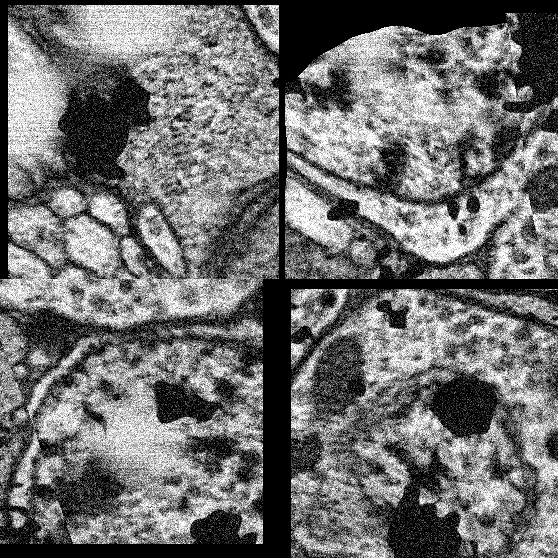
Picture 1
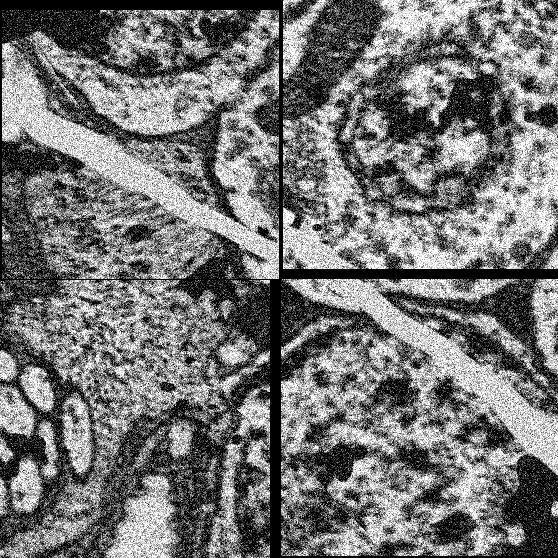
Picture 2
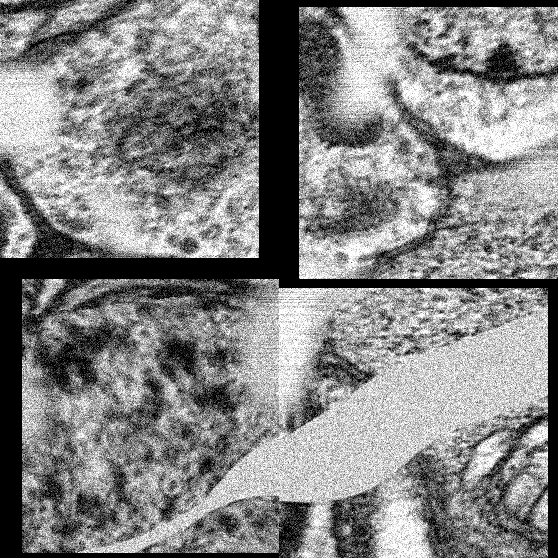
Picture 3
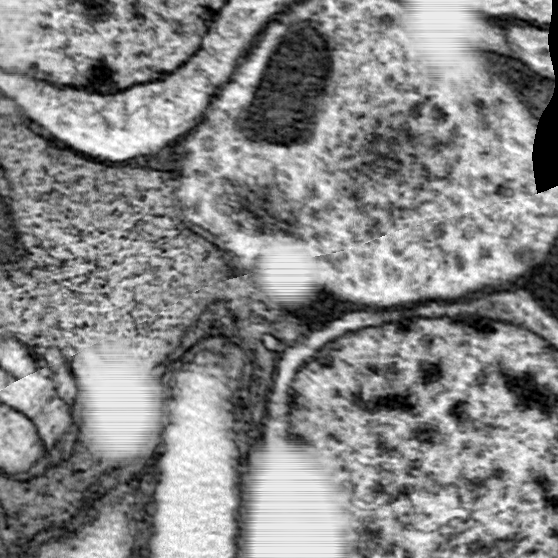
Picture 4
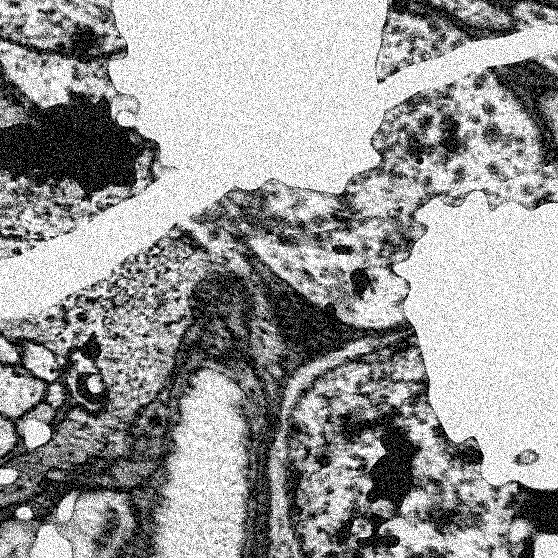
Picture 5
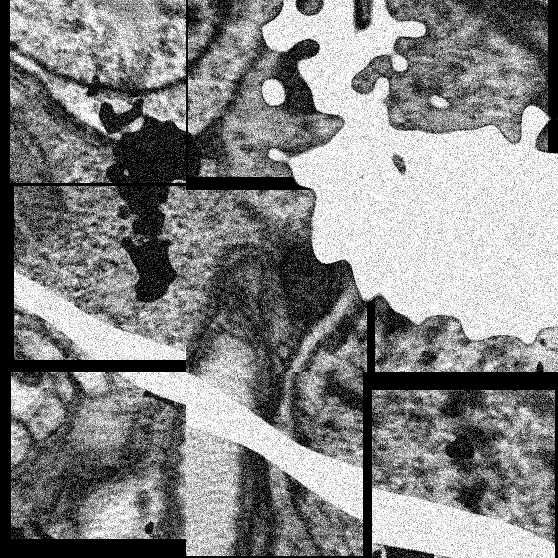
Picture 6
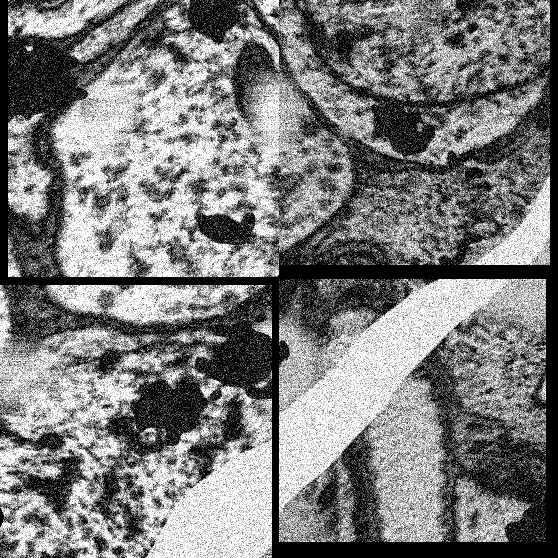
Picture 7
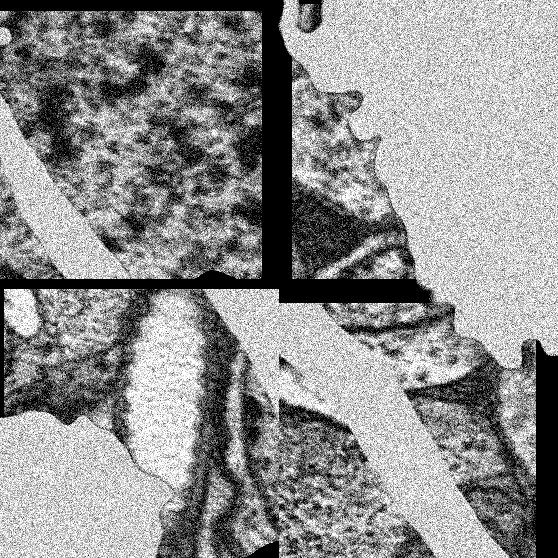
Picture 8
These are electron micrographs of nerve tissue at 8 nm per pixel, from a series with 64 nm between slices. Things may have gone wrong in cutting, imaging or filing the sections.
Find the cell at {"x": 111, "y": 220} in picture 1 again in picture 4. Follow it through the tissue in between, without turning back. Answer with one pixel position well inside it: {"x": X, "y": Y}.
{"x": 10, "y": 354}

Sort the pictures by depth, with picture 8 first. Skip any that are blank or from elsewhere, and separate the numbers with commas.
8, 7, 6, 5, 4, 3, 2, 1

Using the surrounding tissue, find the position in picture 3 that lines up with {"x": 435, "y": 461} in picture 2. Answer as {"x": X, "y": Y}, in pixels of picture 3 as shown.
{"x": 119, "y": 427}

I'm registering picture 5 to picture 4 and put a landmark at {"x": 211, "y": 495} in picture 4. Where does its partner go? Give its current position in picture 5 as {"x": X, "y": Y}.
{"x": 220, "y": 530}

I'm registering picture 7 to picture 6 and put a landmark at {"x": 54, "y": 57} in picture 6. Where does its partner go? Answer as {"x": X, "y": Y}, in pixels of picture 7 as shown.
{"x": 529, "y": 60}

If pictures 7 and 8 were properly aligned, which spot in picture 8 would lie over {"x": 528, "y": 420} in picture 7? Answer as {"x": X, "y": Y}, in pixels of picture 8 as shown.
{"x": 49, "y": 362}

